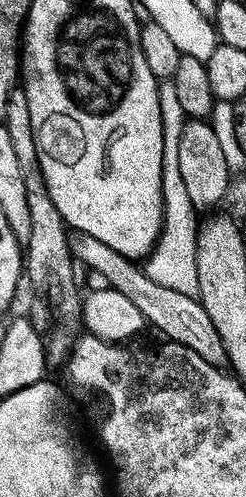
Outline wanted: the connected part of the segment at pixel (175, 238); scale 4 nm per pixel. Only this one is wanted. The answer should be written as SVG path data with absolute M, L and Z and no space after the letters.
M173 81L161 83L158 99L162 109L162 230L158 233L158 241L145 259L144 273L156 284L164 284L164 288L172 288L176 292L197 295L196 280L196 240L200 225L199 211L194 209L188 192L184 189L184 179L180 176L180 164L176 164L176 152L180 149L180 132L184 115L176 100Z

